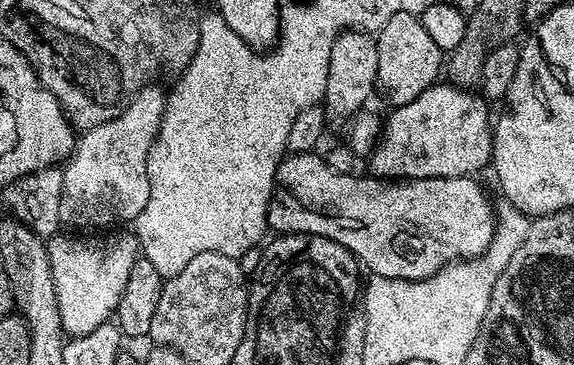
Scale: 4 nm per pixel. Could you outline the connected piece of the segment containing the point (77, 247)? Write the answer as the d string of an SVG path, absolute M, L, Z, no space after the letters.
M118 228L113 232L98 232L95 233L98 234L95 238L73 238L70 234L73 233L55 234L46 242L46 251L52 266L52 280L56 284L56 304L60 308L63 331L79 338L115 317L120 296L124 296L124 284L128 284L128 272L132 272L132 264L140 256L140 247L137 234L126 228Z

